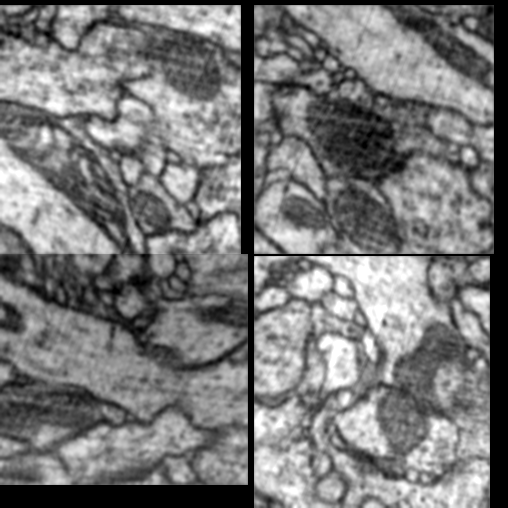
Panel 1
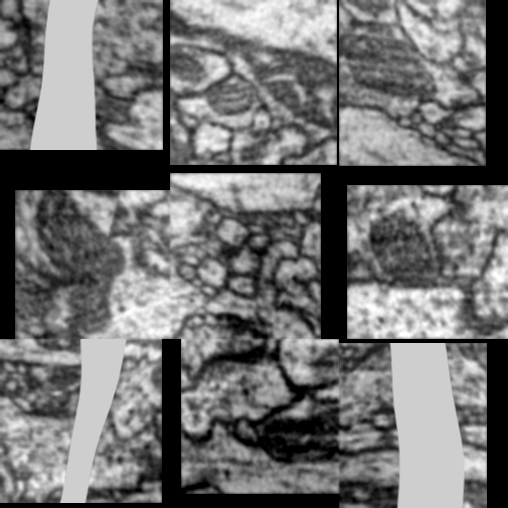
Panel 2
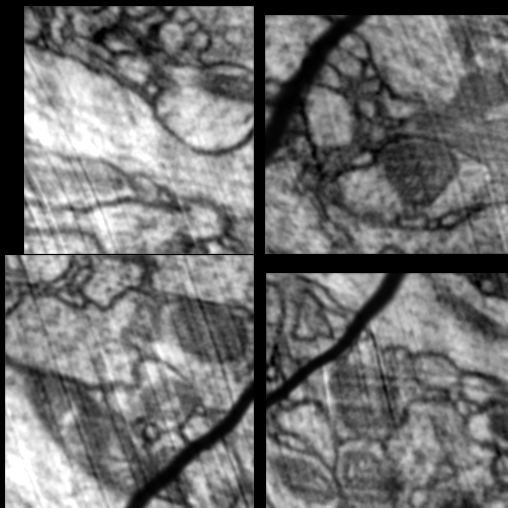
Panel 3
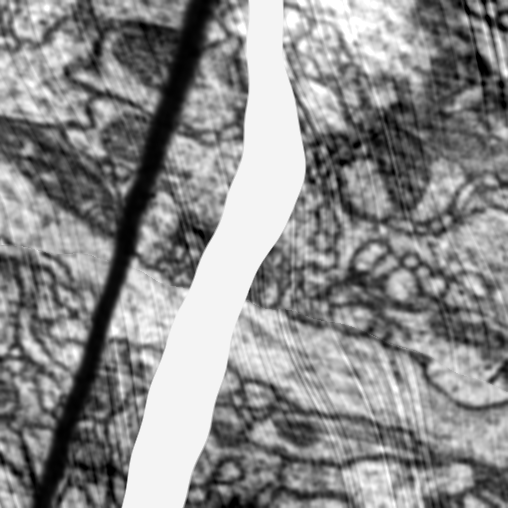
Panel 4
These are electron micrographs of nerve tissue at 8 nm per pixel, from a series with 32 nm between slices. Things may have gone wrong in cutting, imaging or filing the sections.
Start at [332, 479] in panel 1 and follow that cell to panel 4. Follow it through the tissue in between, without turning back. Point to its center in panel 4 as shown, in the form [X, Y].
[325, 243]

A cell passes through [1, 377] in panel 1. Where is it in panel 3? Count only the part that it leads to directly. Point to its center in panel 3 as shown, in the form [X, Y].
[475, 389]

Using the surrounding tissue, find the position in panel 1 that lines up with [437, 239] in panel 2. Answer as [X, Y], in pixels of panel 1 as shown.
[143, 62]

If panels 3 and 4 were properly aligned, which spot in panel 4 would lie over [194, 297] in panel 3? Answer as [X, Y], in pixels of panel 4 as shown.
[148, 22]

